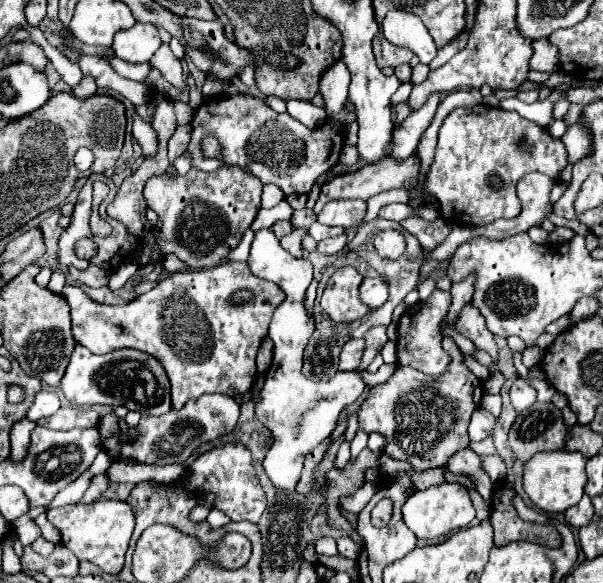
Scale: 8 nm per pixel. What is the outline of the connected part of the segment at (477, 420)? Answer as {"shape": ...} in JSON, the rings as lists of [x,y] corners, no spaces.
{"shape":[[[486,409],[474,411],[474,413],[472,413],[470,427],[468,427],[470,439],[472,439],[472,441],[482,441],[482,439],[490,437],[490,435],[492,435],[492,429],[494,429],[494,423],[496,423],[496,419],[494,419]]]}

